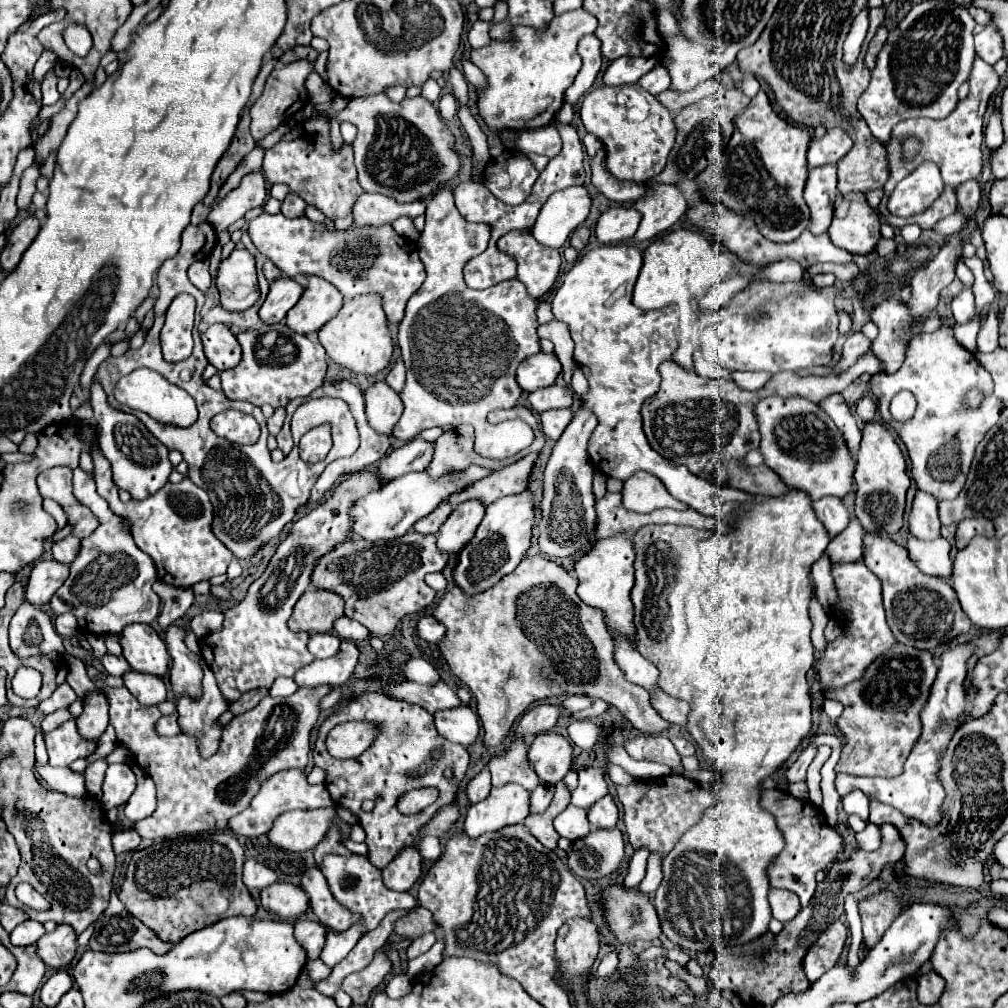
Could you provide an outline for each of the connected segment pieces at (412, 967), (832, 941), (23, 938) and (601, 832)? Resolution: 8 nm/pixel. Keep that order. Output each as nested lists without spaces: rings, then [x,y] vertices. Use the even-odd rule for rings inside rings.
[[[437,937],[437,943],[427,953],[423,953],[423,955],[419,955],[415,959],[409,959],[409,971],[407,971],[407,975],[409,977],[419,977],[423,973],[431,973],[443,961],[441,951],[443,951],[443,939]]]
[[[841,921],[829,925],[819,939],[813,943],[811,951],[805,955],[805,975],[809,983],[815,983],[825,971],[837,965],[847,941],[847,927]]]
[[[27,919],[25,923],[15,927],[15,931],[11,933],[11,943],[13,945],[35,945],[43,935],[45,935],[45,927],[37,921]]]
[[[595,829],[587,837],[573,841],[567,851],[571,873],[589,881],[613,875],[623,859],[623,835],[619,829]]]

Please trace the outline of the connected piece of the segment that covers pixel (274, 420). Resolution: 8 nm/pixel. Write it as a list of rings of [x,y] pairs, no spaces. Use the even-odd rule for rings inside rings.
[[[277,407],[275,413],[273,413],[273,417],[267,419],[267,427],[269,427],[269,433],[271,433],[271,435],[277,435],[277,433],[281,431],[283,419],[285,419],[285,409],[283,409],[283,407]]]

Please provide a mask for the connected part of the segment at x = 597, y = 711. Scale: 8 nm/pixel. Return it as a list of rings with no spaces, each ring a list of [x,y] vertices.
[[[595,699],[595,701],[593,701],[593,705],[591,705],[589,709],[579,711],[579,713],[573,713],[573,719],[591,719],[591,717],[599,717],[607,707],[609,707],[609,705],[605,705],[603,701]]]

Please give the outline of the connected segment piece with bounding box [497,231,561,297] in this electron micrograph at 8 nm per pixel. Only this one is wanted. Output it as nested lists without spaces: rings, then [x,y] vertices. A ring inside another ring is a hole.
[[[529,231],[507,233],[507,235],[503,235],[499,239],[497,245],[505,255],[509,255],[509,257],[513,257],[517,261],[517,279],[527,287],[531,297],[543,297],[553,287],[553,283],[555,283],[555,279],[559,275],[559,267],[561,267],[559,251],[537,243]]]

